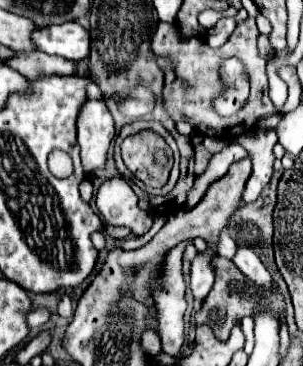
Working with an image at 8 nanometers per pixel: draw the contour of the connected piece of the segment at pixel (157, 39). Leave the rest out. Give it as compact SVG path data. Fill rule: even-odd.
M249 17L237 25L237 29L231 33L231 37L227 39L225 45L215 49L215 47L207 45L205 37L183 37L173 23L159 23L159 27L153 35L153 41L151 41L153 53L169 53L169 57L173 59L173 65L175 65L175 73L177 73L177 79L171 83L171 87L165 85L165 89L163 89L163 103L165 103L165 109L171 115L171 119L187 121L197 131L203 131L205 135L229 139L229 137L237 137L241 133L255 129L255 123L263 113L275 111L275 107L269 99L269 89L267 89L267 73L265 73L267 61L257 55L257 35L259 35L259 31L257 31L255 19ZM227 57L241 59L247 65L249 77L253 79L247 105L229 119L215 115L215 111L211 109L211 99L221 89L219 63Z

